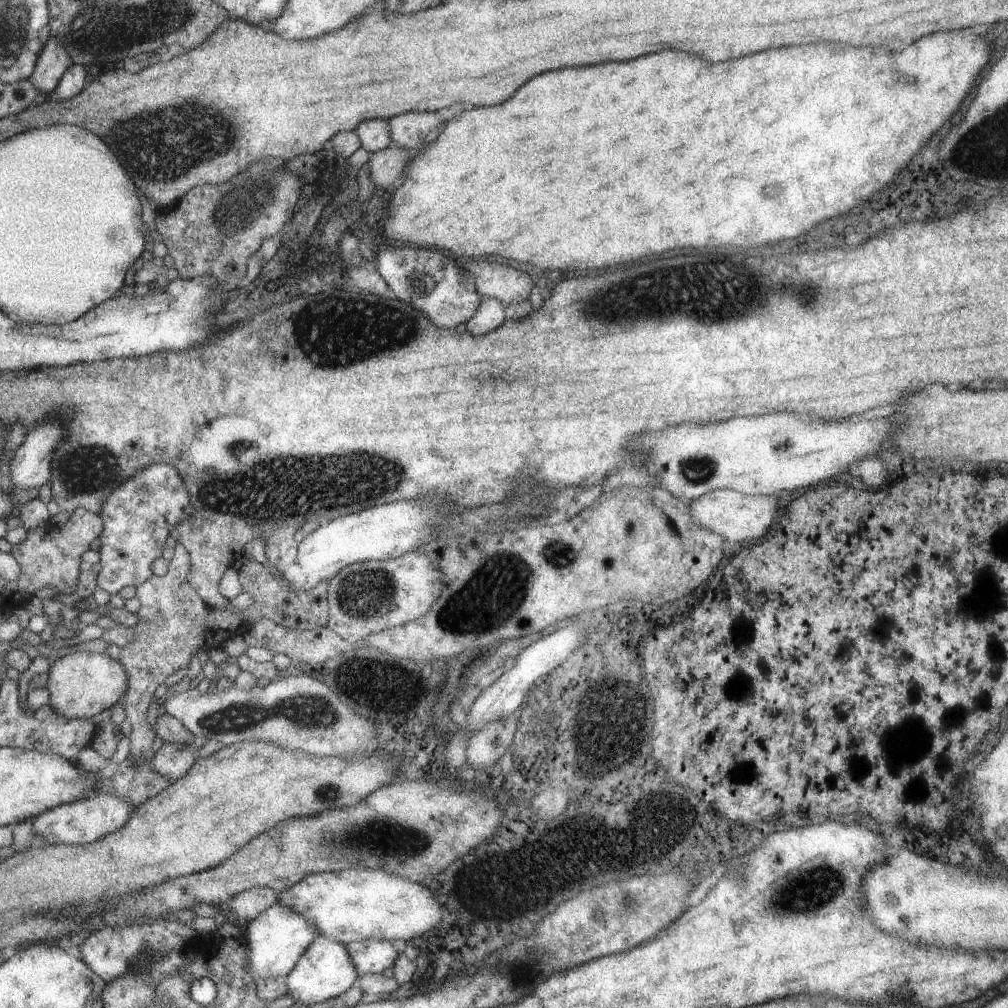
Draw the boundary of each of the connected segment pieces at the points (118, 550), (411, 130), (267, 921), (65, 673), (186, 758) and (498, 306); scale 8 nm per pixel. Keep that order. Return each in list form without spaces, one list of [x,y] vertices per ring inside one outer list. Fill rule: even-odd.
[[[160,462],[148,466],[124,484],[120,484],[102,504],[104,528],[100,536],[102,546],[101,571],[97,574],[98,586],[111,595],[119,594],[126,586],[140,586],[152,574],[152,562],[164,552],[170,530],[194,514],[190,494],[184,480],[172,464]]]
[[[408,112],[388,121],[391,144],[398,148],[420,148],[444,125],[438,112]]]
[[[274,903],[268,910],[265,910],[254,920],[250,921],[243,937],[241,938],[244,946],[248,948],[248,974],[252,976],[255,983],[258,980],[268,980],[268,978],[285,978],[290,974],[290,971],[300,954],[310,946],[312,940],[318,936],[318,930],[314,924],[310,924],[304,916],[296,914],[294,910],[286,908],[284,904]]]
[[[76,651],[59,659],[53,659],[48,671],[48,682],[46,688],[49,691],[48,704],[56,714],[70,718],[70,720],[93,719],[106,708],[118,702],[124,697],[128,688],[128,674],[119,660],[111,658],[107,652],[95,653],[93,651]]]
[[[176,742],[164,743],[156,756],[150,760],[154,770],[172,783],[182,778],[194,763],[194,746],[192,744],[182,746],[182,744],[176,744]]]
[[[482,296],[482,302],[474,314],[466,323],[467,331],[472,336],[482,336],[496,330],[507,319],[505,305],[497,298]]]

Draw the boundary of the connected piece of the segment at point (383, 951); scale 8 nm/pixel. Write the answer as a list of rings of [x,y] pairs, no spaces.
[[[374,939],[348,943],[346,950],[352,958],[352,964],[358,970],[358,976],[381,973],[386,968],[392,968],[399,954],[391,941],[375,941]]]

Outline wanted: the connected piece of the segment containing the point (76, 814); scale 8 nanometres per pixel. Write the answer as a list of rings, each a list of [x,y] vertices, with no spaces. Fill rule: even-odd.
[[[102,791],[90,797],[88,800],[79,800],[72,804],[62,804],[52,810],[44,811],[35,817],[32,817],[32,834],[37,839],[38,836],[44,840],[44,845],[69,844],[70,846],[90,844],[100,840],[100,837],[116,832],[121,826],[124,826],[132,812],[137,806],[132,806],[126,800],[116,798],[110,792]]]

